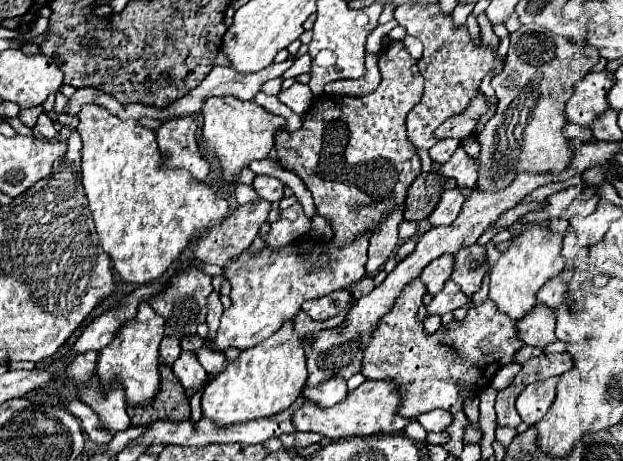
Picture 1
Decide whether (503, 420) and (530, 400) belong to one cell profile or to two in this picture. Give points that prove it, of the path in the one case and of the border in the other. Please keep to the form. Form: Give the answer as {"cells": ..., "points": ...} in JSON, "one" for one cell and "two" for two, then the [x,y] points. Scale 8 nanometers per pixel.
{"cells":"two","points":[[522,423],[522,419],[520,418],[518,411],[516,410],[515,403],[518,399],[518,396],[521,396],[521,393],[526,389],[526,385]]}

